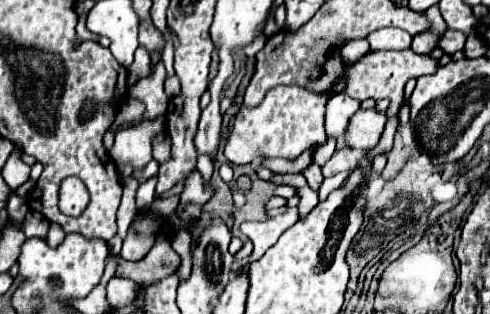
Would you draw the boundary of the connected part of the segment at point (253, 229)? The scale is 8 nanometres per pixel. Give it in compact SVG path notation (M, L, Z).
M288 208L284 214L280 214L276 218L270 218L270 220L264 220L264 222L244 222L240 226L240 230L252 240L254 250L252 250L252 254L248 258L240 262L234 260L231 272L237 271L247 263L251 264L258 260L262 256L262 252L266 252L266 248L270 248L270 244L274 244L274 240L278 240L278 236L286 228L290 228L290 224L294 224L294 220L298 220L298 218L300 218L298 210L296 208Z

